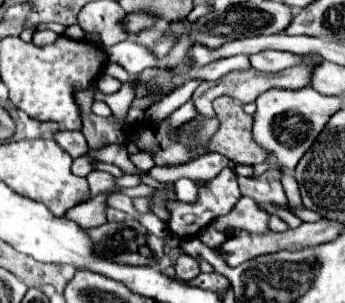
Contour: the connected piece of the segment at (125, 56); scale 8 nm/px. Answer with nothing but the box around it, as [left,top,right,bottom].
[102,39,161,75]

